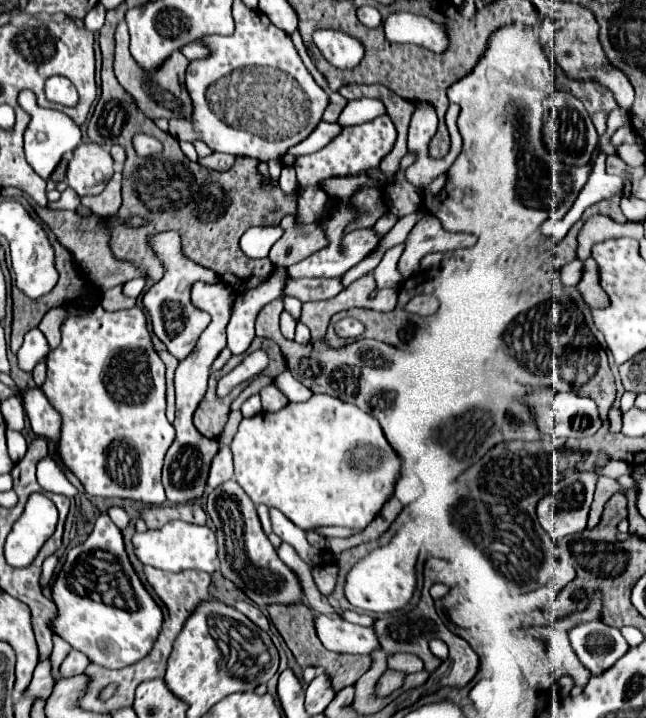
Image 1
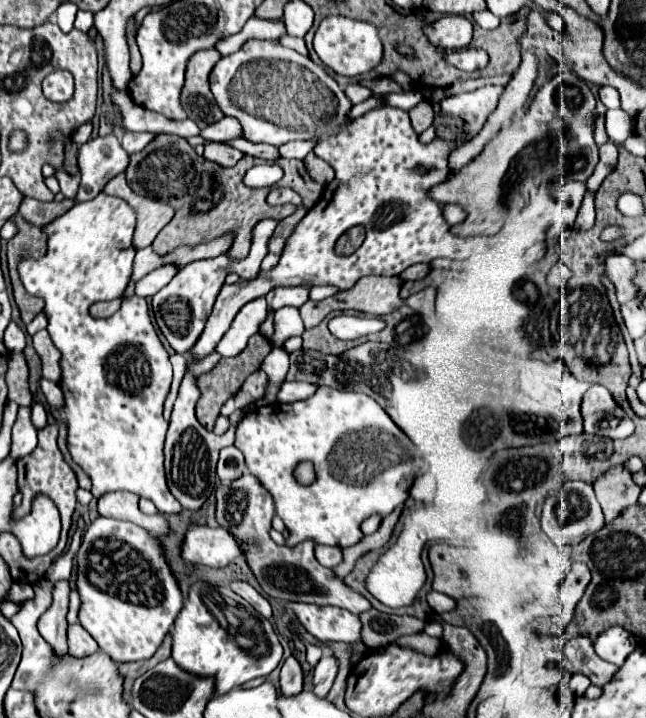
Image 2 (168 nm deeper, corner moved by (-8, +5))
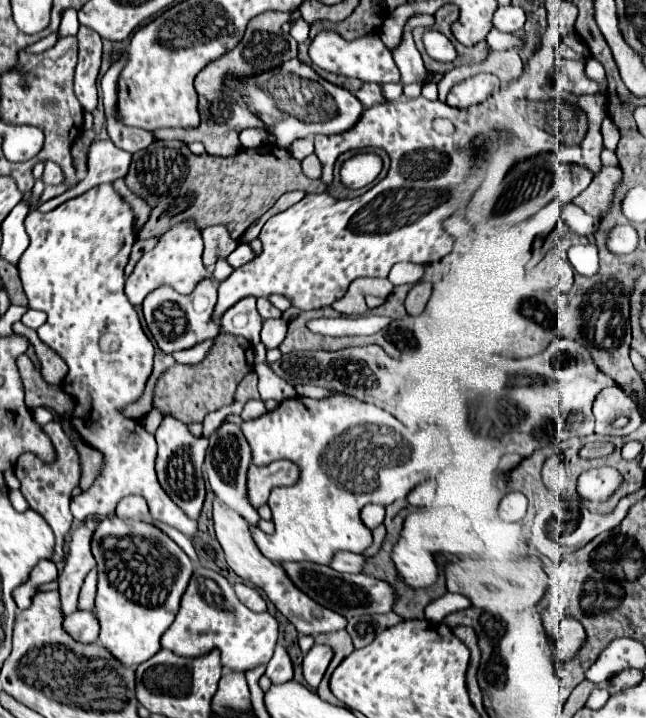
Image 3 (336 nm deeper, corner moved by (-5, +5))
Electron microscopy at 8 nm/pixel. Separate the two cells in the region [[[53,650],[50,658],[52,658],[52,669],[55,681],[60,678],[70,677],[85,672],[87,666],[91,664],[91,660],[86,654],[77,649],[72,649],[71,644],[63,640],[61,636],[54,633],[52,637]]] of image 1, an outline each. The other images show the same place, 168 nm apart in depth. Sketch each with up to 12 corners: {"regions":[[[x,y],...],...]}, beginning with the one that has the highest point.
{"regions":[[[54,633],[52,669],[55,681],[62,678],[59,665],[72,650],[69,642]],[[72,649],[59,665],[60,676],[82,674],[91,660],[86,654]]]}

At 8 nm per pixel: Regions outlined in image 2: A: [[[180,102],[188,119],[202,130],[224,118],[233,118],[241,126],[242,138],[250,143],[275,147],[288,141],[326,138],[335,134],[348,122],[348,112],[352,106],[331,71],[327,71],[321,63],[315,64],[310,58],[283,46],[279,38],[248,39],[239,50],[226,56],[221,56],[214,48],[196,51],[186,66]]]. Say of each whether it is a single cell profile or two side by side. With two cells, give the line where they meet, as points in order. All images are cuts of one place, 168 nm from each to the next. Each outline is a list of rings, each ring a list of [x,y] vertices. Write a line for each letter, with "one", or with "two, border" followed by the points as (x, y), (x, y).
A: two, border (221, 56), (208, 74), (208, 84), (216, 106), (224, 117)

